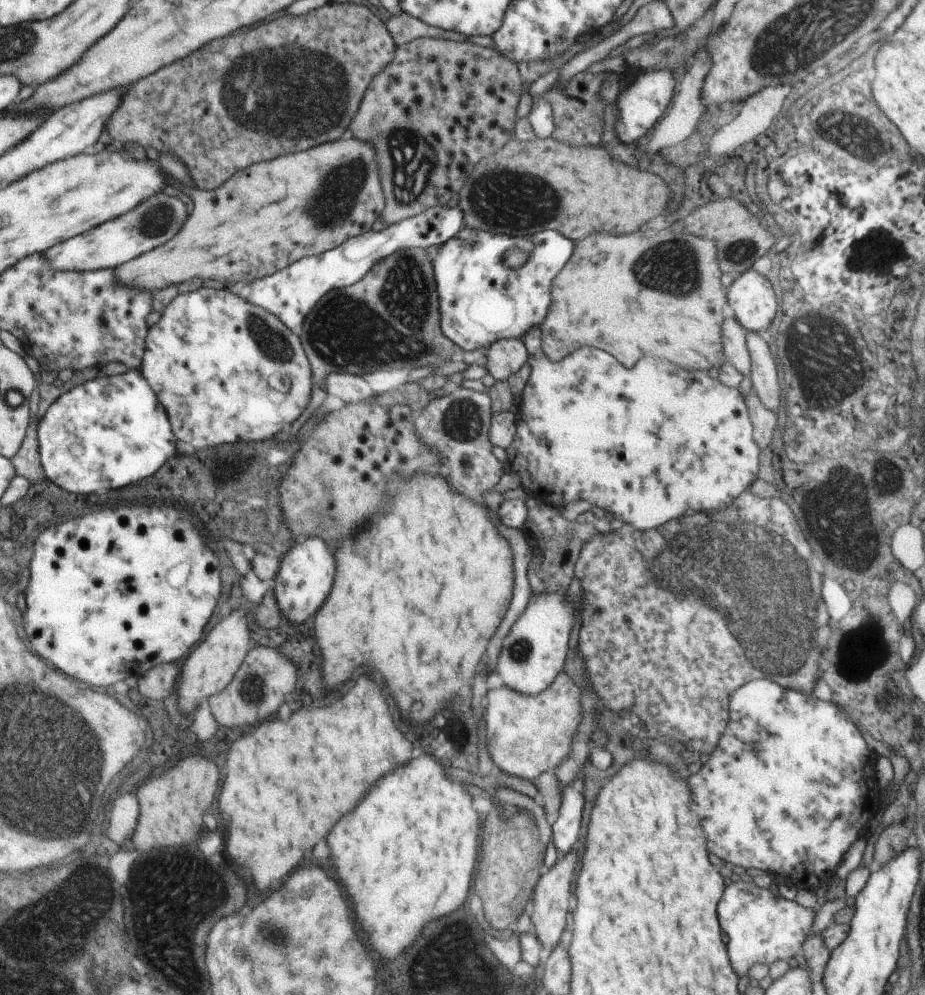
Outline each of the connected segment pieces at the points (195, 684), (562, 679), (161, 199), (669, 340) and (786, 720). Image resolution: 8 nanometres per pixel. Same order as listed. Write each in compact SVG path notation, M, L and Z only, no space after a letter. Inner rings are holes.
M239 607L228 617L216 623L204 642L201 642L200 646L197 646L197 649L192 651L191 656L184 661L178 682L179 693L177 694L178 710L182 714L190 714L198 708L202 700L222 693L231 684L234 675L246 658L246 653L252 646L248 622L245 618L245 614L250 609L252 608Z
M564 670L556 675L546 690L537 695L527 695L502 685L499 688L488 690L484 703L485 744L494 761L494 766L502 773L529 781L534 780L544 771L554 770L564 758L569 756L573 739L585 719L585 708L581 703L581 690L575 680Z
M158 191L126 214L104 224L102 228L90 229L51 246L43 252L43 257L53 271L86 273L100 269L115 269L174 238L176 232L183 228L184 222L187 222L186 206L178 200L178 197Z
M668 228L660 232L644 230L627 235L616 235L613 233L602 234L602 232L590 234L588 238L583 238L582 242L576 244L572 256L552 281L551 308L540 326L544 354L552 362L558 362L564 358L564 354L572 354L572 352L578 350L580 346L596 346L596 348L602 348L604 352L612 354L618 362L622 362L622 364L628 366L628 368L632 368L640 358L648 358L648 356L654 356L654 358L660 358L660 360L668 360L668 362L676 364L678 368L684 368L684 370L690 370L690 372L692 372L692 370L708 372L710 369L721 367L726 359L723 351L721 333L725 319L724 306L726 306L726 302L729 302L727 299L728 288L724 287L722 281L720 281L722 274L723 272L719 267L716 242L698 237L690 231L673 232Z
M768 679L750 681L731 689L729 694L728 726L714 752L710 754L708 762L701 766L697 774L692 774L688 780L688 788L692 794L692 812L702 822L702 828L704 828L704 834L708 840L708 850L712 854L716 854L718 858L722 858L724 862L742 866L746 870L758 868L768 874L774 872L778 876L782 875L786 884L794 885L798 889L816 889L824 885L828 886L828 882L832 880L837 868L843 862L844 854L856 840L860 839L862 828L870 820L870 814L872 814L870 796L878 790L874 767L876 757L864 740L860 728L851 719L851 715L845 710L845 707L837 703L822 701L814 695L808 696L794 689L782 688Z

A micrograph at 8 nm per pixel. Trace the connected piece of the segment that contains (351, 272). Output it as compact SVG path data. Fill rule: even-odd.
M447 204L435 206L399 223L388 225L381 231L370 230L352 237L325 253L304 257L273 275L253 280L247 300L277 316L290 330L299 332L306 315L327 292L356 284L375 264L396 251L414 252L444 244L463 228L466 226L460 207L452 208Z

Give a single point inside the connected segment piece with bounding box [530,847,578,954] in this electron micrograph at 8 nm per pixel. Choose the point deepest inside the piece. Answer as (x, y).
(549, 913)

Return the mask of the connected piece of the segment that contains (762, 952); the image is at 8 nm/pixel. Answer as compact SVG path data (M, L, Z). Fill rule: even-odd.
M752 881L728 884L718 902L718 920L722 928L728 928L728 934L734 934L734 940L728 942L728 954L740 978L748 976L756 965L768 966L776 960L794 958L807 939L815 912L815 909L800 906L795 900L776 896L770 889L758 887Z

